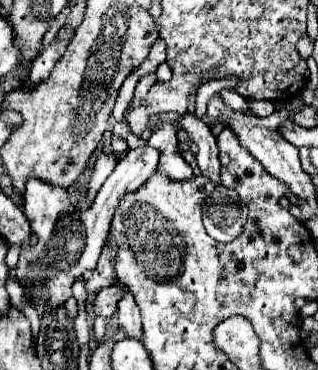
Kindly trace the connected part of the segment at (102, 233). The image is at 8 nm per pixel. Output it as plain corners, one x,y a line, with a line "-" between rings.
142,145
142,147
126,151
120,157
120,161
118,161
116,169
112,171
112,175
100,187
94,204
85,209
85,213
79,213
79,217
74,217
76,211
74,211
74,205
68,201
66,189
54,187
54,185
42,181
38,177
30,177
26,181
26,189
24,189
24,213
26,213
28,221
30,221
32,231
38,235
38,243
32,245
32,247
22,247
22,253
20,253
20,259
18,259
18,281
26,289
24,297
40,311
40,315
42,315
44,307
54,309
54,307
66,303
72,297
70,287
72,287
74,279
80,277
84,271
96,267
100,251
102,251
102,247
104,247
104,243
108,239
108,231
110,231
110,223
112,223
112,217
114,217
114,211
116,211
116,205
118,205
118,199
122,199
126,193
136,191
136,187
140,187
154,173
156,165
158,165
158,151
154,151
152,147

